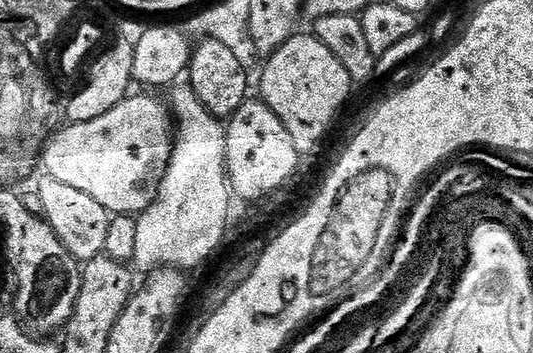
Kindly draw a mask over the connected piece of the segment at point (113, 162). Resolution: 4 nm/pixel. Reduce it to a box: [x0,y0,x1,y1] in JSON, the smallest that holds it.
[43,92,175,216]

